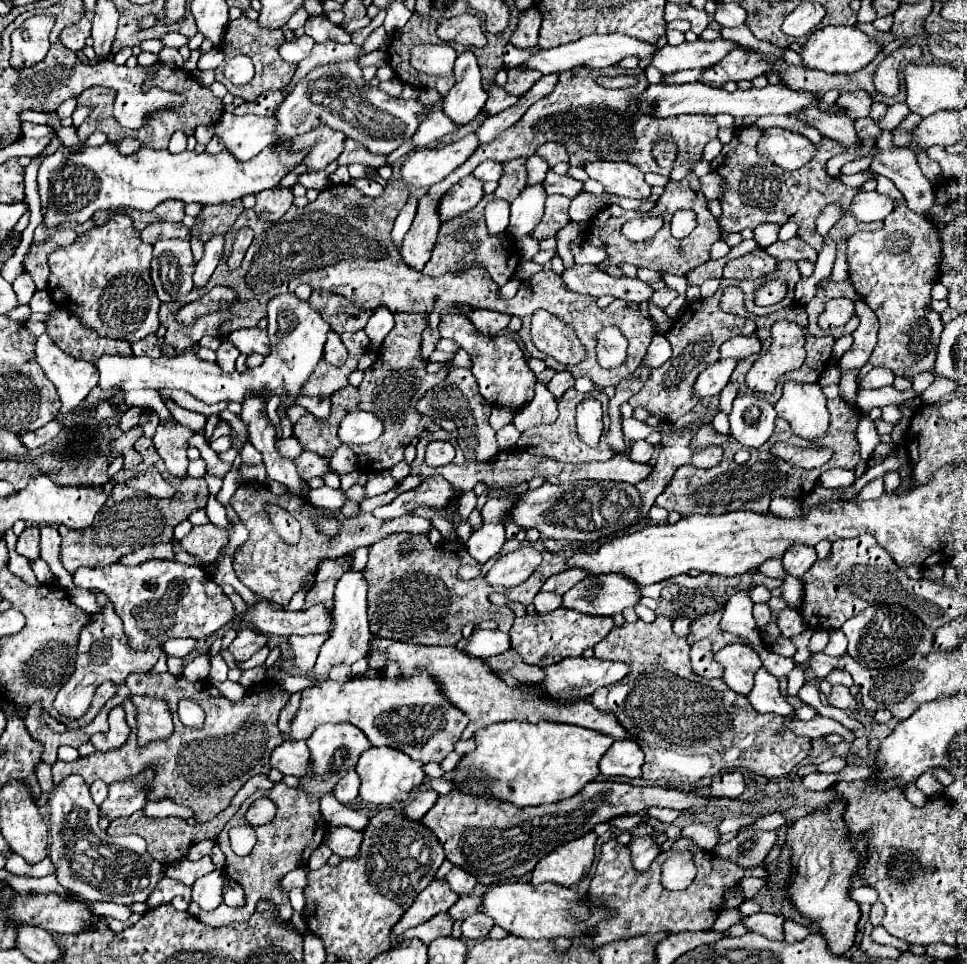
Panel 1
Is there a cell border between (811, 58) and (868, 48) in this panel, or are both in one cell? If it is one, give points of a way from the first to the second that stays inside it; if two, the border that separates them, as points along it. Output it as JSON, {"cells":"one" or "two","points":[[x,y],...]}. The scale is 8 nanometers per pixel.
{"cells":"one","points":[[826,57]]}

